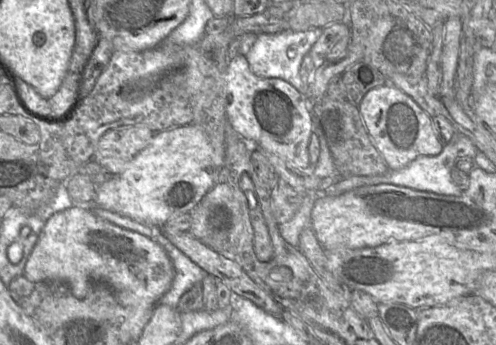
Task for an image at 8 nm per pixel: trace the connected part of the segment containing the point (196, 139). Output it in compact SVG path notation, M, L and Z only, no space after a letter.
M194 123L183 126L177 126L174 128L156 132L153 135L150 143L130 160L130 162L127 164L126 168L123 171L121 171L118 174L110 176L101 185L97 185L95 201L100 207L104 209L119 213L142 224L161 228L174 215L190 212L191 210L193 210L197 206L197 204L199 204L199 202L203 199L206 193L214 186L217 178L219 181L219 174L223 167L224 167L224 159L221 159L221 155L217 155L217 151L215 151L212 148L212 145L210 144L202 128L200 128Z

